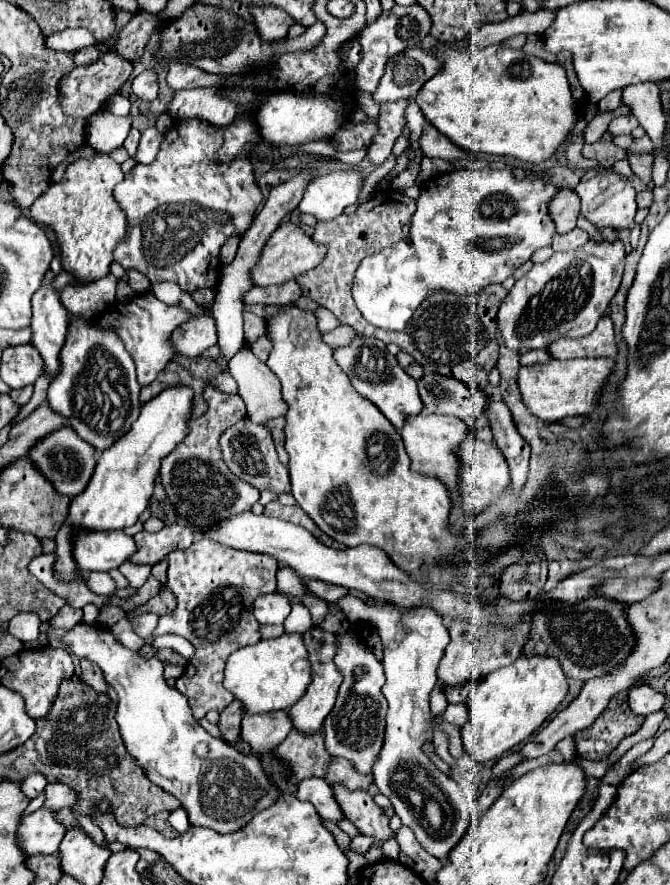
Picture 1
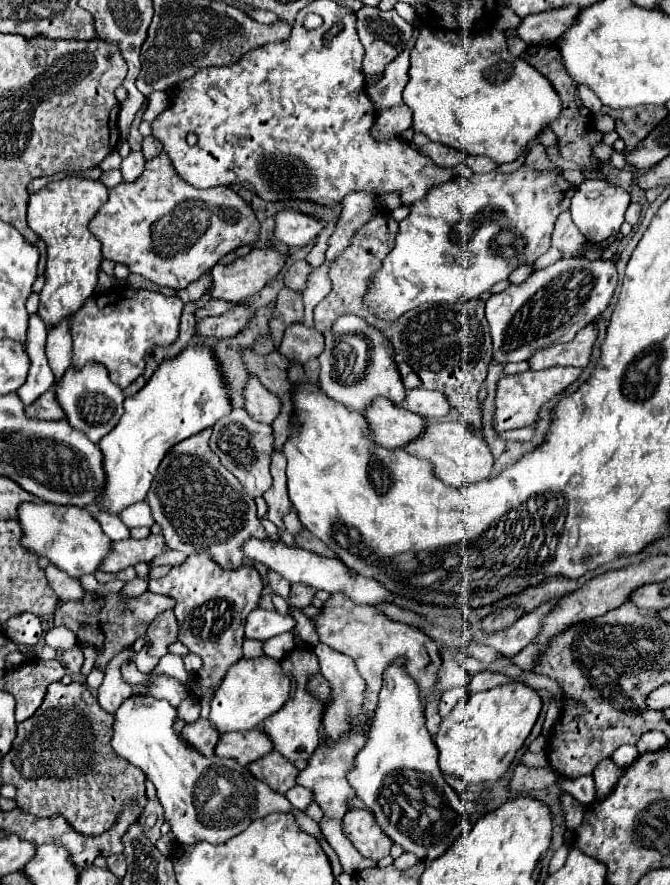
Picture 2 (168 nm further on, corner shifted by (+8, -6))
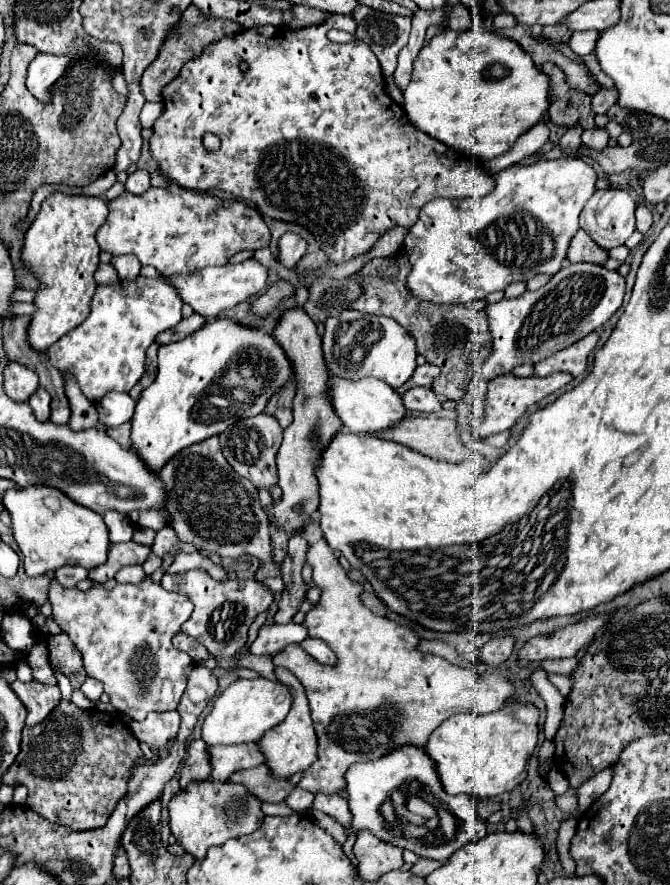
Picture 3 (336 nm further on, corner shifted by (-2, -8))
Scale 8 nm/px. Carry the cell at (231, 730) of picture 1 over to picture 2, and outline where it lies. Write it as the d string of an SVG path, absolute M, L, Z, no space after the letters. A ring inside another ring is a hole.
M198 719L196 723L186 725L186 727L182 729L182 737L184 737L190 745L198 747L198 751L202 751L204 755L214 755L214 747L216 747L216 743L218 743L218 739L220 739L220 733L218 733L218 729L210 723L210 719Z

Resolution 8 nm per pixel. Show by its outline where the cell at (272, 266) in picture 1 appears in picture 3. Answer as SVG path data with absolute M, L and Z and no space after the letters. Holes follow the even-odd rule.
M246 259L238 265L226 263L222 267L204 267L188 275L172 275L168 277L168 281L170 285L174 285L178 297L194 309L194 313L210 321L220 313L224 313L228 307L234 307L236 303L242 303L252 295L256 295L258 291L262 291L266 287L266 269L256 259Z

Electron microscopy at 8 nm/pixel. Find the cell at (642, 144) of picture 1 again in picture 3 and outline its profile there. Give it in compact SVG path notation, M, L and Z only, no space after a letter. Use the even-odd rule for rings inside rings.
M598 127L582 133L582 143L588 145L588 147L592 147L592 149L596 149L596 151L604 149L608 145L608 139L610 139L608 133L604 129L598 129Z

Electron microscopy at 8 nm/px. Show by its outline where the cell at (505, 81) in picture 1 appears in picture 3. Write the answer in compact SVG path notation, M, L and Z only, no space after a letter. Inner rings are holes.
M444 29L420 49L418 57L414 59L410 83L402 95L402 107L416 129L464 155L476 155L488 161L504 155L522 133L542 121L548 109L548 77L536 65L532 65L532 59L510 39L496 37L496 33L486 29Z

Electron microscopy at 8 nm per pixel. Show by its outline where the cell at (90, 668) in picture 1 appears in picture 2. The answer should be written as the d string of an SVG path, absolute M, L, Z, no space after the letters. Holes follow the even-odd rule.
M74 647L74 651L64 651L62 653L62 661L64 661L64 667L68 671L80 671L82 661L84 661L80 647Z

